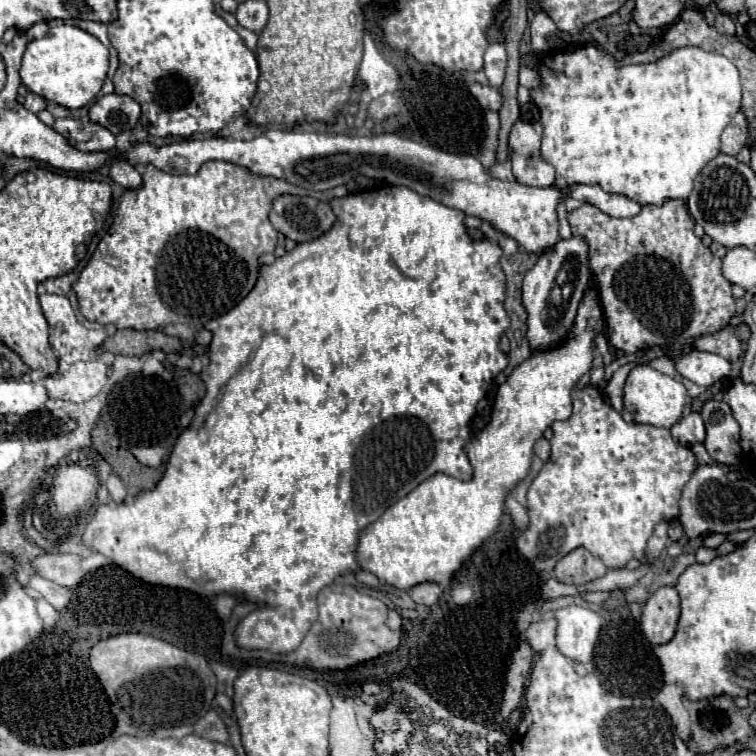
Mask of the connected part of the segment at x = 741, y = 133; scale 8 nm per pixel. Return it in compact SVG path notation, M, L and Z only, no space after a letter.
M738 112L734 116L734 120L726 126L726 130L722 132L722 144L720 144L720 150L724 154L730 154L730 156L736 156L744 146L746 146L746 140L748 140L748 120L744 116L744 112Z

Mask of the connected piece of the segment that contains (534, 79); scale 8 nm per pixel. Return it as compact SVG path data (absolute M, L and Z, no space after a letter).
M521 66L519 70L519 83L528 89L538 88L540 86L540 77L537 71L532 71L527 66Z

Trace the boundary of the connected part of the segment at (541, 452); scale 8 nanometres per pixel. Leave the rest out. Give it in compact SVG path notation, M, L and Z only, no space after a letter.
M542 436L540 440L536 440L536 444L534 444L534 454L542 460L542 462L546 462L548 458L550 458L550 442Z

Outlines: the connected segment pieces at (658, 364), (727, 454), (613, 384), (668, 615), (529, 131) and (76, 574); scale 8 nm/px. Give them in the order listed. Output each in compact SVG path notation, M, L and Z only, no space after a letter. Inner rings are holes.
M665 357L654 359L646 364L652 366L663 374L667 374L673 378L680 377L680 375L675 370L674 362L668 360Z
M708 400L702 408L706 424L706 450L720 464L740 462L740 426L732 416L730 406L724 400Z
M632 362L632 364L626 364L626 366L622 366L620 370L616 370L614 376L610 378L606 390L604 390L608 402L612 404L612 408L616 408L616 412L622 412L622 408L624 408L624 406L622 406L622 386L624 386L624 380L626 380L628 372L630 372L636 364L642 364L642 362Z
M660 586L644 604L642 612L642 632L646 640L656 644L666 644L676 632L680 616L680 598L674 586Z
M514 122L510 130L512 148L512 172L520 184L528 186L552 186L554 168L540 158L540 122Z
M42 554L32 562L32 566L38 570L42 578L48 578L68 588L74 588L80 584L82 580L80 564L82 564L82 558L78 554Z

